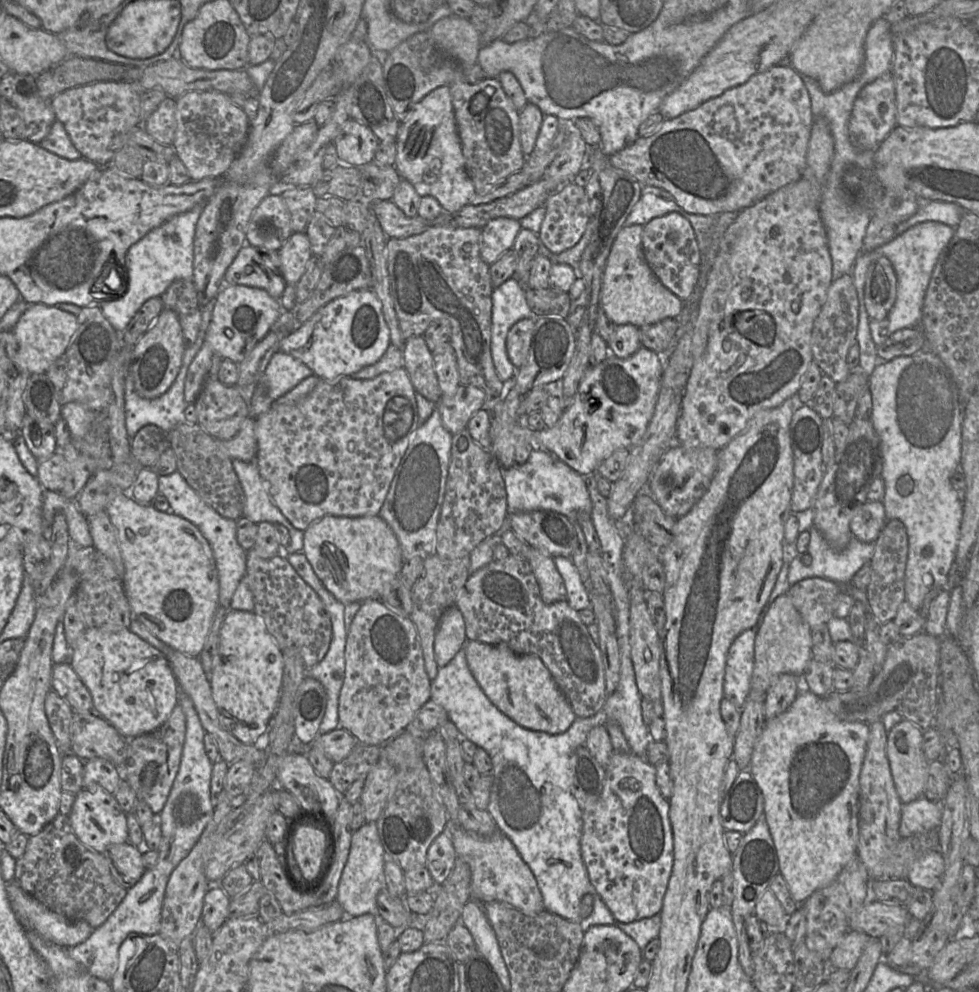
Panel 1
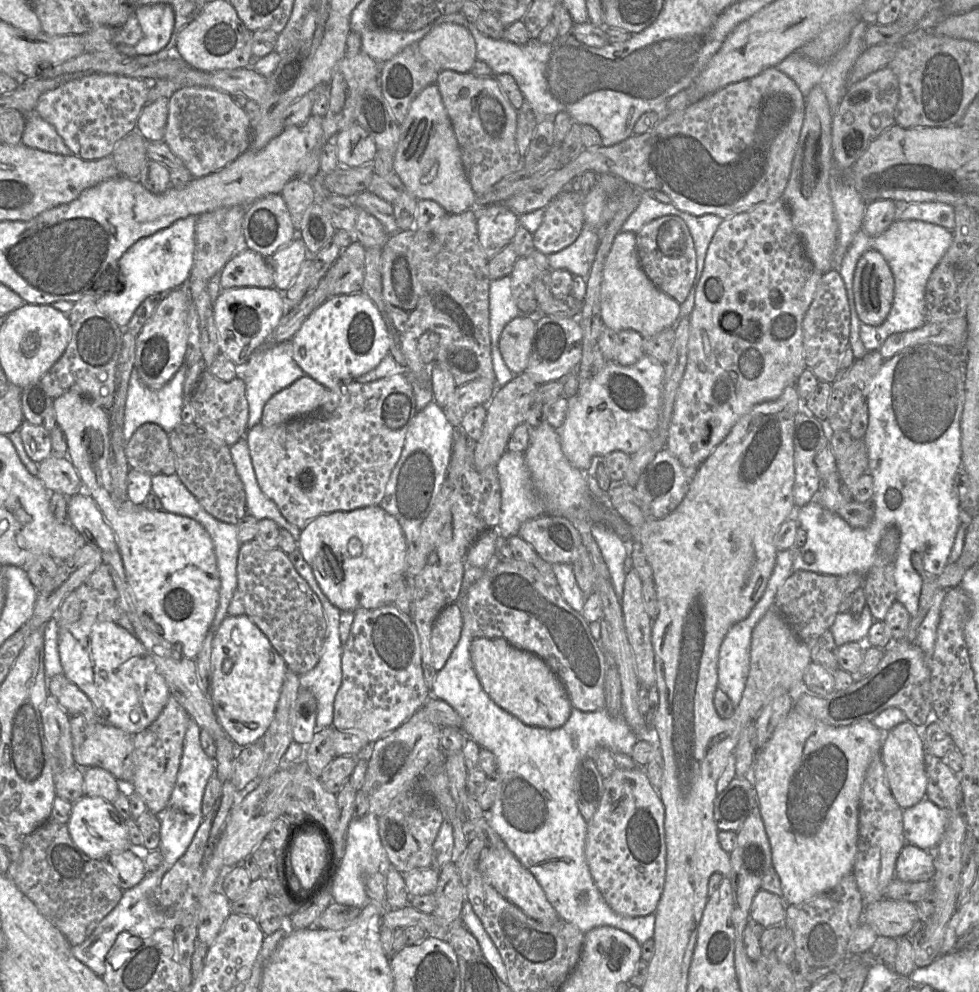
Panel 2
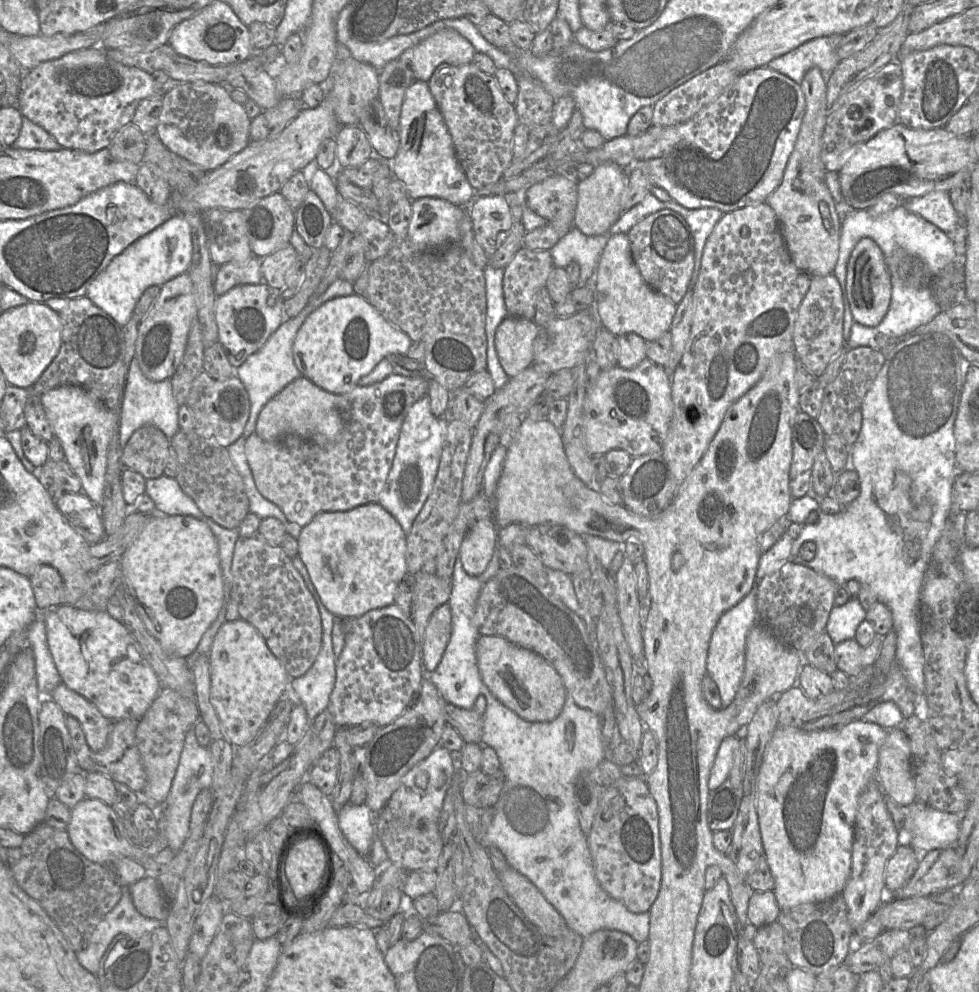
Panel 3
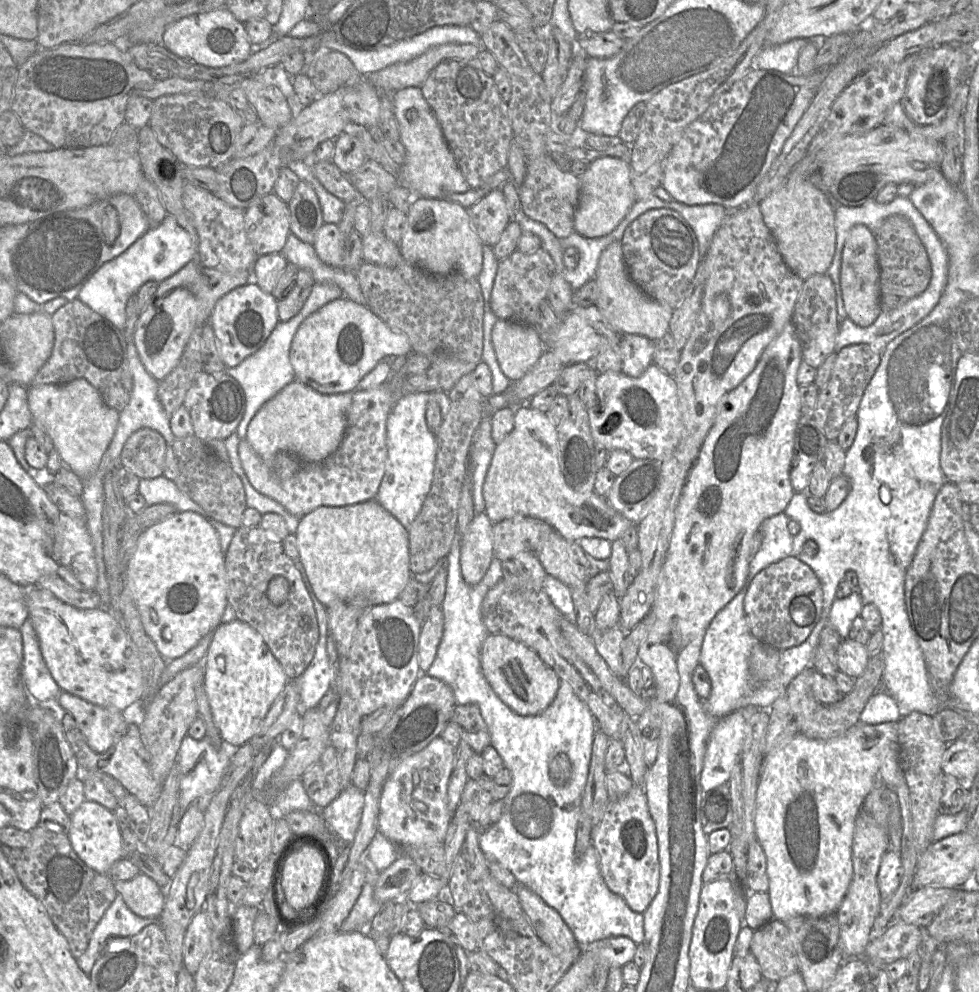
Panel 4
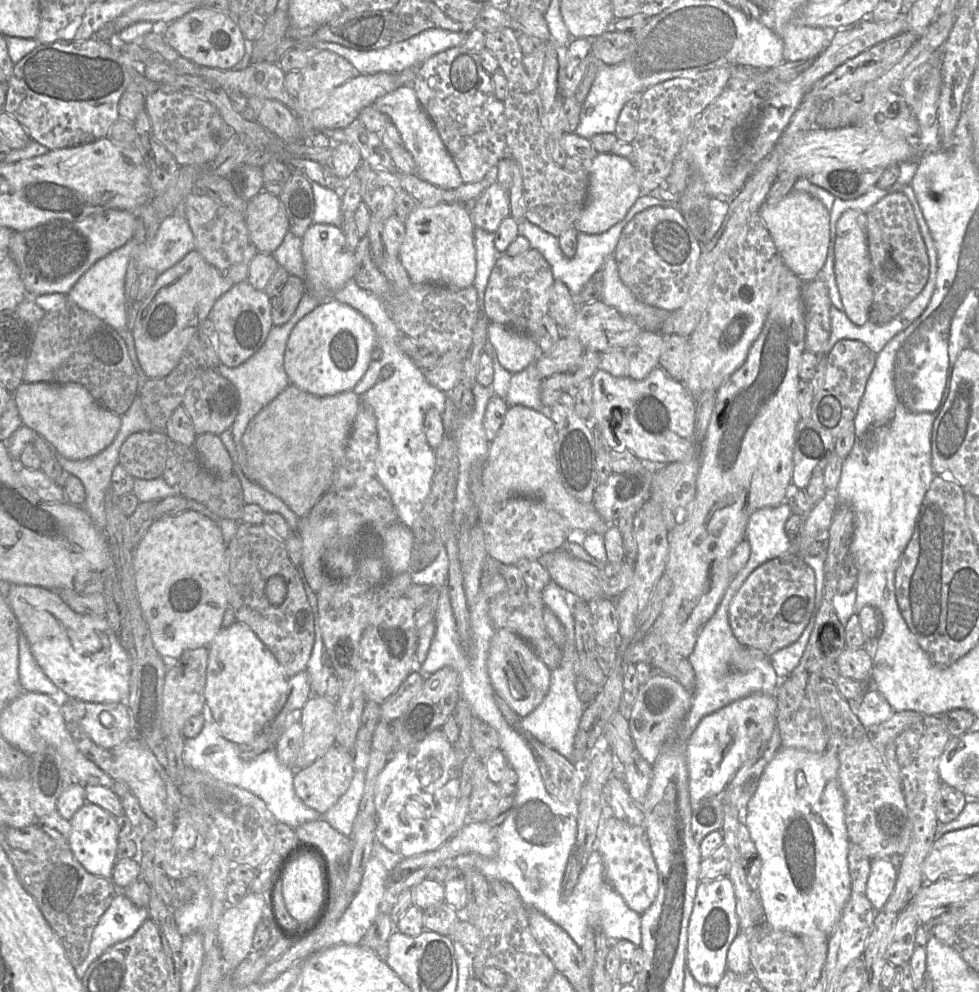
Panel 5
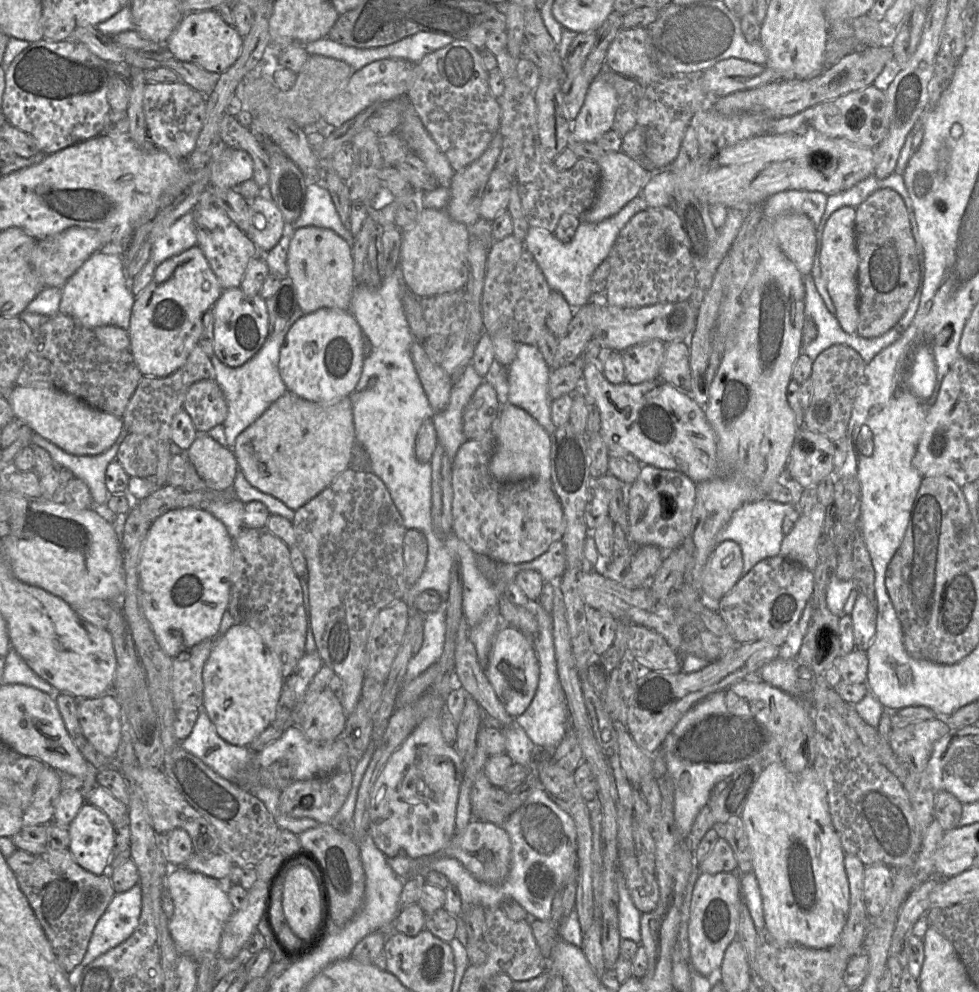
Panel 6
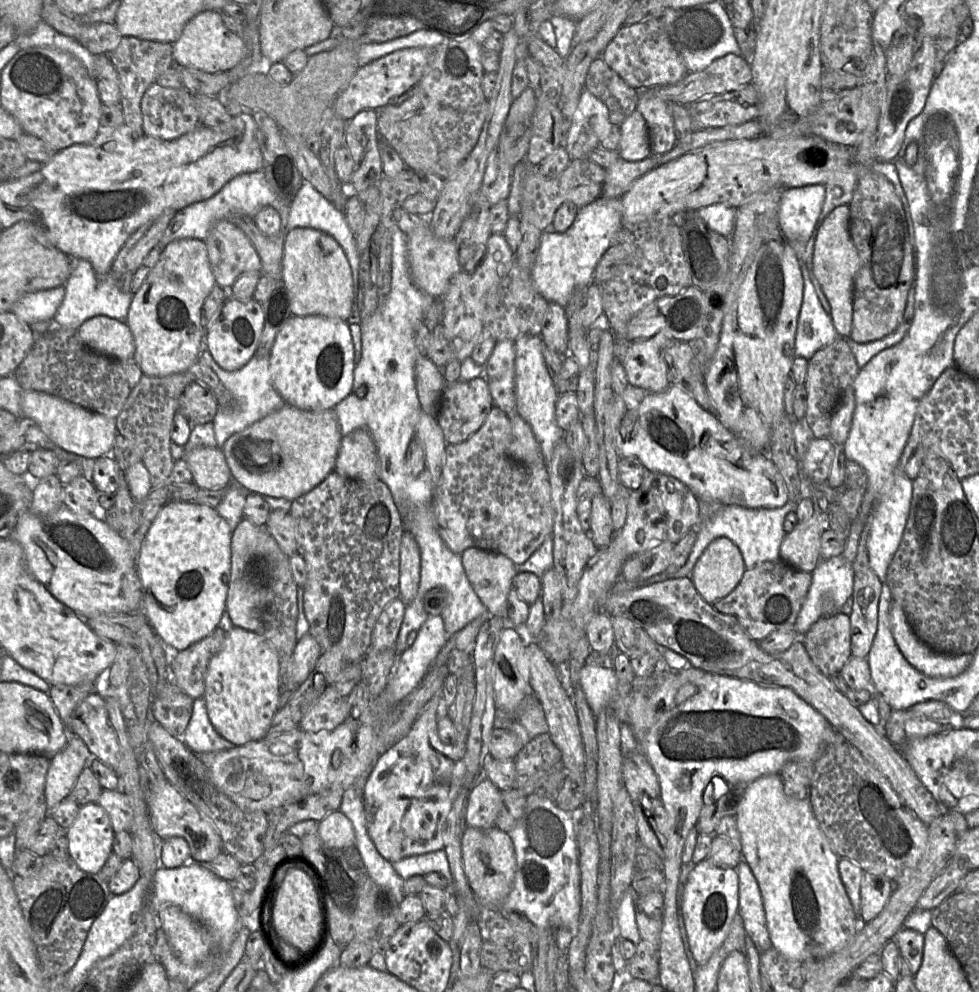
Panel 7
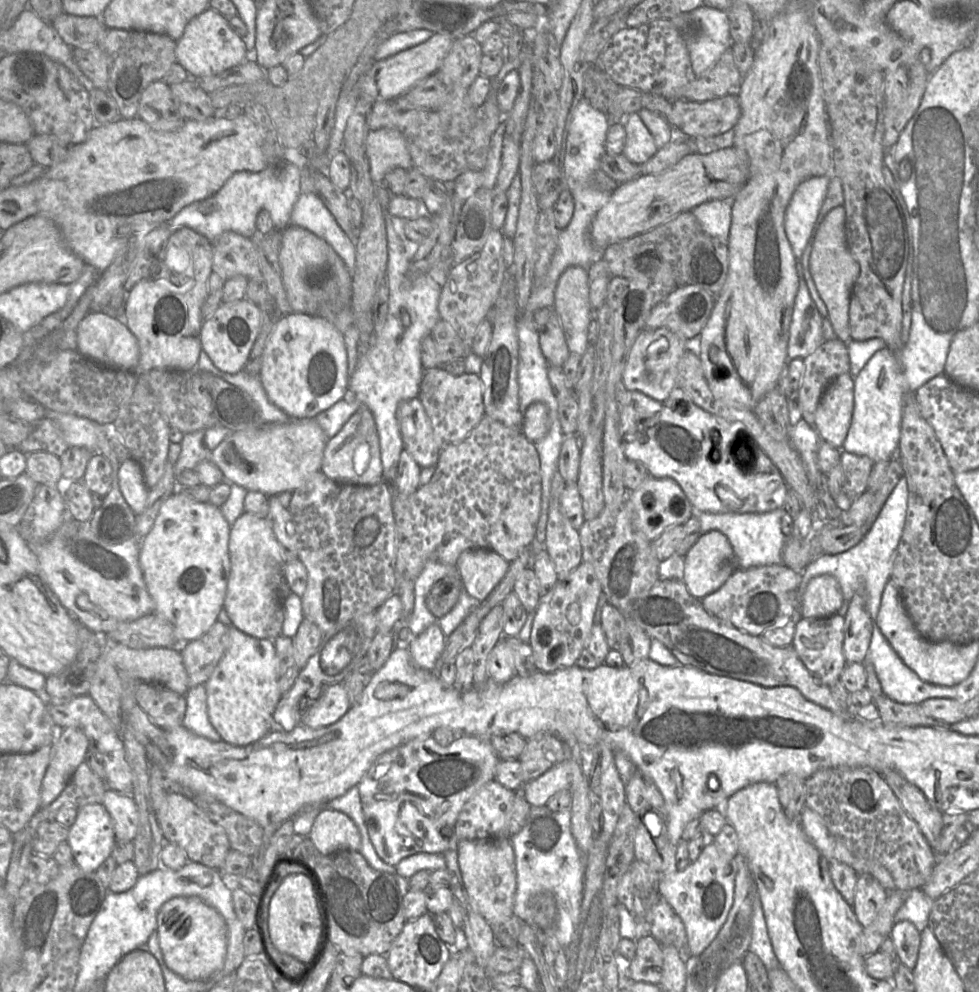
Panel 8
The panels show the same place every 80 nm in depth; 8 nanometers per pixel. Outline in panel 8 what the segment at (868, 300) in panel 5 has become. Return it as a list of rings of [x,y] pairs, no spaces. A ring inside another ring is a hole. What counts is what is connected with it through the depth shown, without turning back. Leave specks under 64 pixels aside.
[[[842,205],[832,209],[818,227],[809,260],[809,272],[827,308],[827,318],[836,338],[848,342],[850,338],[849,305],[853,285],[859,275],[859,265],[851,256],[845,239],[845,209]]]

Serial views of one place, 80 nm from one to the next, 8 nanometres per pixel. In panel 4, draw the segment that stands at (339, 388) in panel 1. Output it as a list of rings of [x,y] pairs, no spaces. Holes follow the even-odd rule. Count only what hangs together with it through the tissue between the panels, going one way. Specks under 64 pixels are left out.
[[[429,367],[414,375],[392,375],[384,384],[367,390],[352,392],[352,404],[347,416],[345,437],[337,451],[320,462],[308,463],[286,452],[278,453],[271,461],[264,461],[246,439],[238,445],[242,467],[251,485],[261,494],[281,504],[290,514],[302,518],[321,506],[342,507],[375,500],[383,478],[387,460],[386,424],[396,403],[406,394],[440,390],[439,375]]]

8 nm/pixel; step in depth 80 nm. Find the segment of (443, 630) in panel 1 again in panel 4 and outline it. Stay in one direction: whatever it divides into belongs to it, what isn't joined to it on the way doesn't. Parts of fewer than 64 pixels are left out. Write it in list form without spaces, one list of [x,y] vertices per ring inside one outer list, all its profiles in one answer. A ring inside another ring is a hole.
[[[440,606],[433,607],[421,625],[418,663],[422,674],[432,665],[443,636],[444,616]]]

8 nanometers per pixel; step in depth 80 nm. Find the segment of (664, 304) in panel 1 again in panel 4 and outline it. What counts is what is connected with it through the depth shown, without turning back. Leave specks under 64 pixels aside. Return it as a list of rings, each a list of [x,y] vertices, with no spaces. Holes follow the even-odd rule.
[[[621,241],[613,242],[602,252],[595,279],[598,284],[596,305],[619,334],[638,334],[657,341],[669,332],[673,310],[649,297],[633,282],[624,261]]]

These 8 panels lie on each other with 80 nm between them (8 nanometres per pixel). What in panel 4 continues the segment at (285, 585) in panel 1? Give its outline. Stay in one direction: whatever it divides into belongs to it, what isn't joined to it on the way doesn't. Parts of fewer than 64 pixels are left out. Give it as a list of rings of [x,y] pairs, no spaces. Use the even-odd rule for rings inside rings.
[[[240,526],[225,554],[227,598],[237,620],[248,623],[262,637],[282,666],[287,677],[298,678],[311,662],[319,639],[319,626],[313,602],[302,576],[285,553],[283,544],[258,526]],[[276,576],[284,577],[289,585],[286,601],[274,605],[267,597],[267,587]]]

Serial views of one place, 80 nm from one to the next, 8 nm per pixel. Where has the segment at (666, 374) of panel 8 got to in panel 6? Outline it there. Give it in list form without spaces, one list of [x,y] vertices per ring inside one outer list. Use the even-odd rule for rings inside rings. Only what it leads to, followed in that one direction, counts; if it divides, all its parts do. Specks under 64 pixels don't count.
[[[658,339],[628,347],[622,355],[625,381],[639,384],[660,378],[666,344]]]

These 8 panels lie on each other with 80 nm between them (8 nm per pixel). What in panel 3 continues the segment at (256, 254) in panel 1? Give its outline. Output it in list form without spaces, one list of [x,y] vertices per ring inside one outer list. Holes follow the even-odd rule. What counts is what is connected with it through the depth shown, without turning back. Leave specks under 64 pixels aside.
[[[256,256],[251,257],[246,263],[226,263],[217,267],[213,280],[217,296],[221,296],[239,285],[264,283],[261,259]]]

